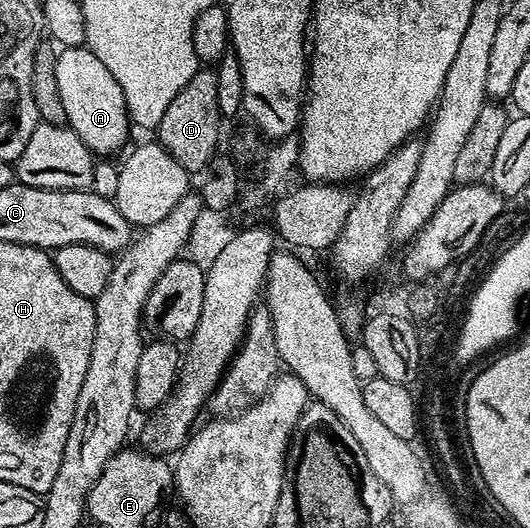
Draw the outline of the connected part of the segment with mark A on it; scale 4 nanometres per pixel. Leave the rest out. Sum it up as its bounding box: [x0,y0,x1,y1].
[56,47,132,157]

